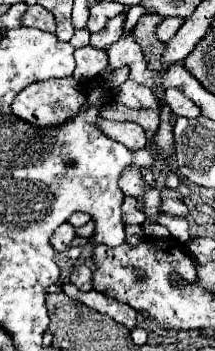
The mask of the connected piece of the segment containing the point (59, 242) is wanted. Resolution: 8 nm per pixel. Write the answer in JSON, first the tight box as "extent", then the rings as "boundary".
{"extent":[52,222,76,252],"boundary":[[[64,222],[58,230],[56,230],[56,234],[52,236],[54,240],[54,248],[58,250],[58,252],[62,252],[62,250],[66,250],[66,248],[70,248],[70,244],[72,244],[72,240],[76,238],[76,228],[70,224],[70,222]]]}

